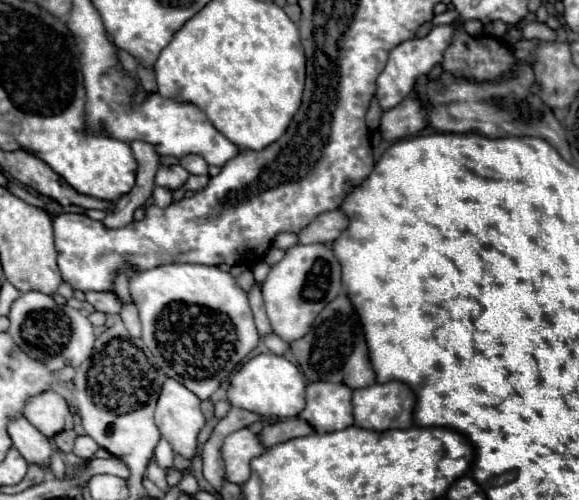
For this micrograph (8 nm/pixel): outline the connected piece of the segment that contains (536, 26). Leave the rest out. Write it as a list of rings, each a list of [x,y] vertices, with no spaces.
[[[528,22],[524,28],[522,28],[522,36],[526,40],[532,40],[532,38],[538,38],[538,40],[554,40],[558,34],[556,30],[552,30],[550,26],[542,24],[542,22]]]

